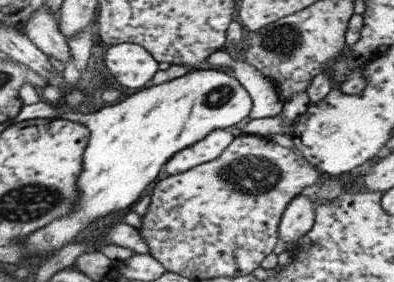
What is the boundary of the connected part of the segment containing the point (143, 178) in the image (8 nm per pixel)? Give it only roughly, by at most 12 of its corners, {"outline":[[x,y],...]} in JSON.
{"outline":[[204,66],[80,114],[74,212],[33,232],[55,254],[135,205],[174,154],[249,116]]}

